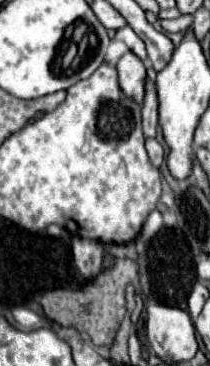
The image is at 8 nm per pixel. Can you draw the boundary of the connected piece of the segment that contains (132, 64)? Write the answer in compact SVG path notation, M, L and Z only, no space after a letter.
M127 52L117 64L117 74L119 74L121 92L127 98L141 104L145 94L145 76L147 76L143 62L137 60L137 56L133 56L131 52Z

